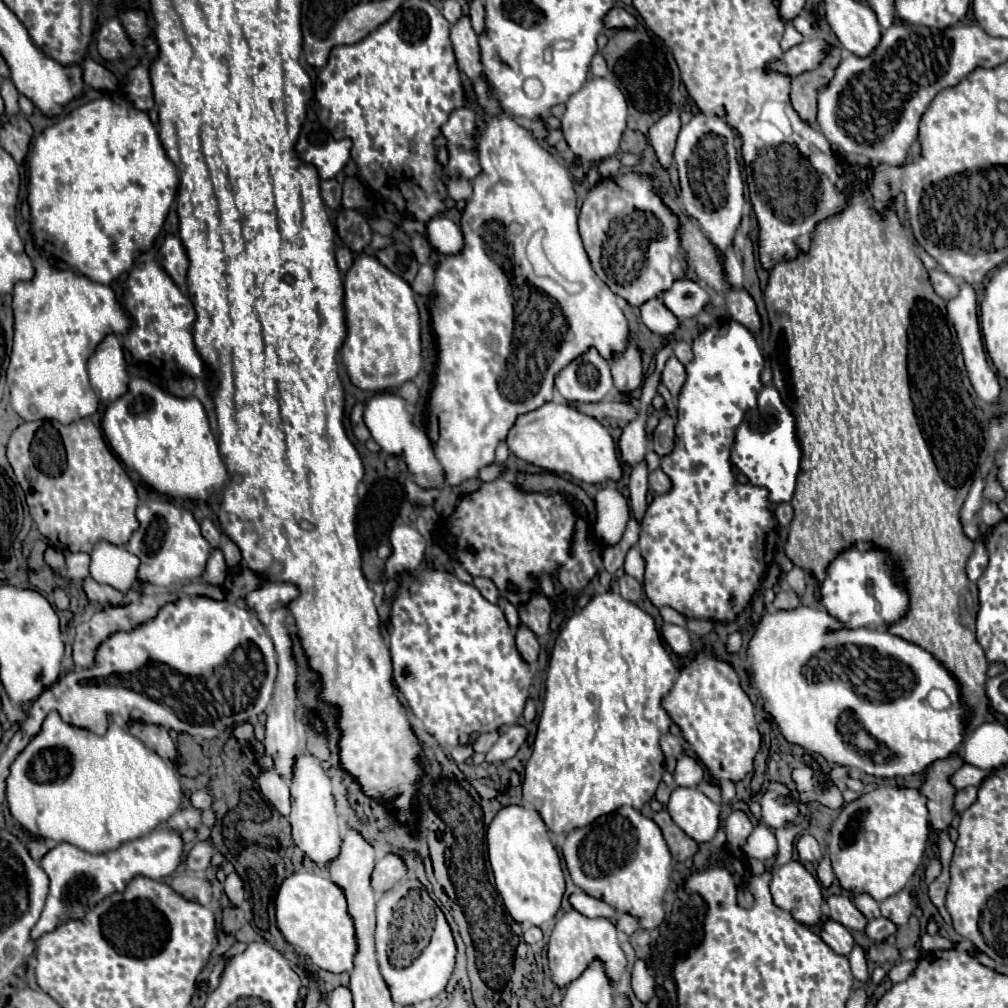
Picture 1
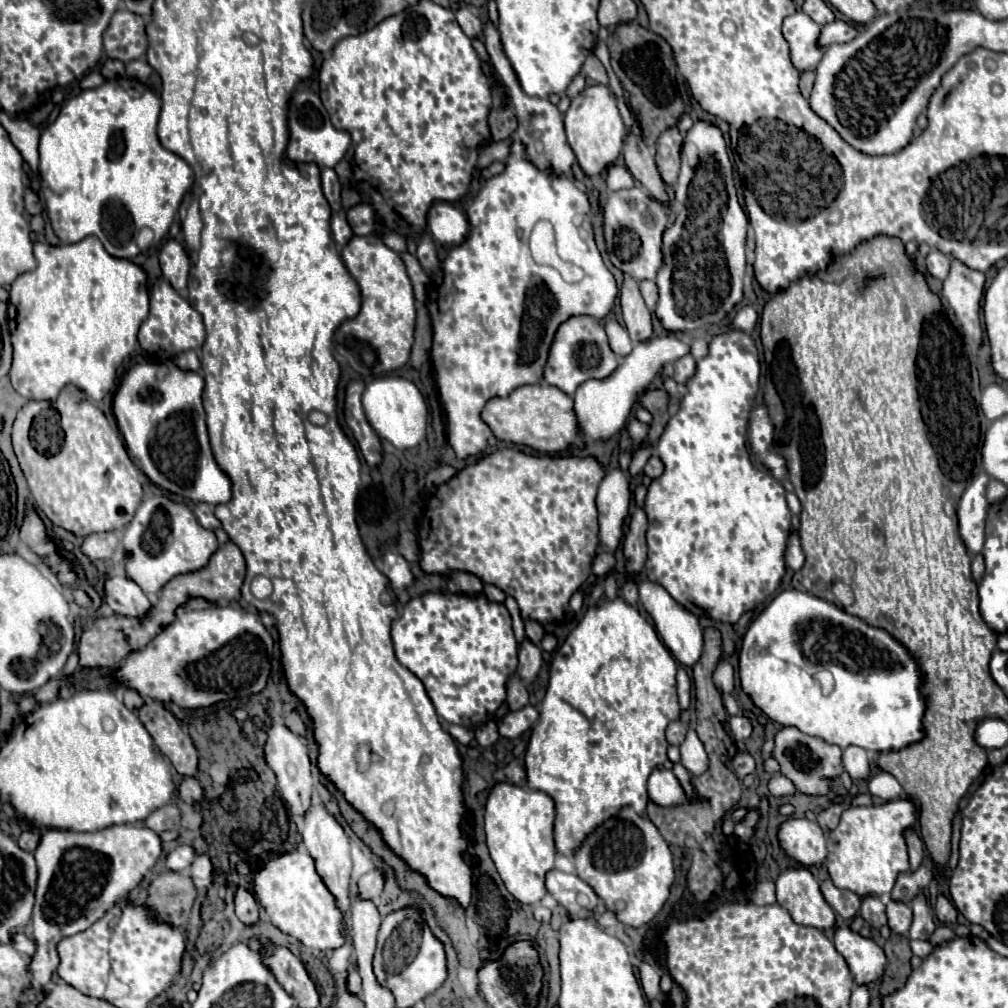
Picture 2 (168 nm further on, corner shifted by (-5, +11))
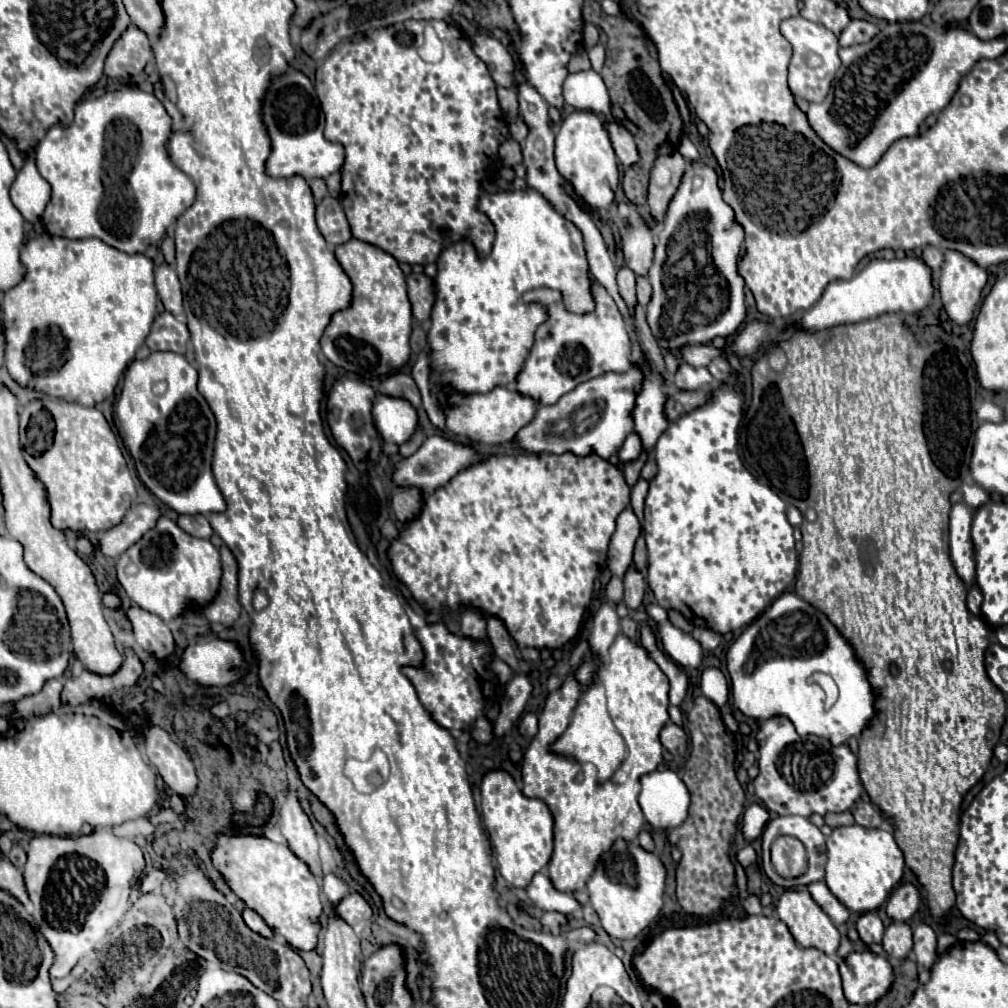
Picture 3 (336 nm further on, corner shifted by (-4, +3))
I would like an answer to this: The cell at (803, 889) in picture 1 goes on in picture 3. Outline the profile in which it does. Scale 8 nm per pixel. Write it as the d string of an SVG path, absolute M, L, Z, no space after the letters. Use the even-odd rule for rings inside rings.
M787 889L777 901L775 913L789 927L799 945L835 955L839 931L807 889Z

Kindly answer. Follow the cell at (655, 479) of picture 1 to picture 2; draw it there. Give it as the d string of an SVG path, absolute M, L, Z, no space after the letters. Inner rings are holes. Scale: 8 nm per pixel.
M650 457L650 459L646 461L646 465L644 465L644 473L646 473L650 479L660 477L662 471L664 471L664 465L662 465L662 461L660 461L658 457Z

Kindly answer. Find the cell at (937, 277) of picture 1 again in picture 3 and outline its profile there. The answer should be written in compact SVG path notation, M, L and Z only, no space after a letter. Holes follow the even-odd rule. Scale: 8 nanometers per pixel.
M925 247L923 249L923 261L937 273L943 267L943 251L937 247Z

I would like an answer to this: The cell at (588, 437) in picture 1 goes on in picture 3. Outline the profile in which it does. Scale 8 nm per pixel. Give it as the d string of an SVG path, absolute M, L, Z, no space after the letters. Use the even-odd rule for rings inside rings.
M495 387L489 393L457 395L449 391L449 407L445 409L447 429L467 441L487 443L487 445L505 445L513 443L519 429L535 419L539 403L533 397L521 395L515 387Z

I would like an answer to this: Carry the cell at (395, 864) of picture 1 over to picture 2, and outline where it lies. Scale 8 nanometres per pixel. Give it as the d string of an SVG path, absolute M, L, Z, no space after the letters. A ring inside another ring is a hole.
M372 869L370 873L366 873L358 879L358 897L366 899L366 901L374 901L380 897L382 887L384 887L382 873L378 869Z

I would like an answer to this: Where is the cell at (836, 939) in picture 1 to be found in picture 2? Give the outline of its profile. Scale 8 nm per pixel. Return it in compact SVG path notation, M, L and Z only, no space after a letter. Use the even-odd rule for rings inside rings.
M840 927L834 933L834 945L858 985L868 985L882 977L886 955L874 939L866 939L848 927Z

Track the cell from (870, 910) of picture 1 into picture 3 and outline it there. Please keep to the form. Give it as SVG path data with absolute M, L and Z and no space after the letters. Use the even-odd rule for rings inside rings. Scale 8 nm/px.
M869 911L869 913L863 913L859 915L857 919L857 931L859 931L859 937L871 945L871 943L881 943L881 937L883 937L883 921L879 919L879 915L875 911Z

